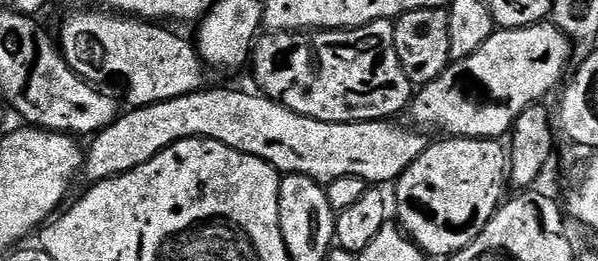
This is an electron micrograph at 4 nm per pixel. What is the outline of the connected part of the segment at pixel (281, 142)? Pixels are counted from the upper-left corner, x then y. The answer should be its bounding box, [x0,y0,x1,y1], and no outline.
[84,87,427,186]

